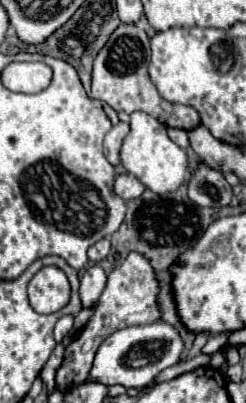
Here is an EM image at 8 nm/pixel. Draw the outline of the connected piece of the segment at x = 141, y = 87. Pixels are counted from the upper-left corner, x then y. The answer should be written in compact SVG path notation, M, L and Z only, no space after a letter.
M119 24L119 28L109 36L107 44L95 56L91 98L109 104L117 112L125 110L127 114L133 114L139 110L151 114L169 128L183 128L183 130L195 128L199 124L199 112L191 106L171 104L159 96L147 72L149 60L151 60L151 48L145 30L137 28L135 24Z

